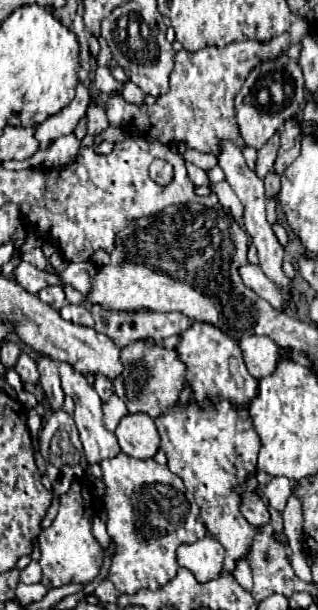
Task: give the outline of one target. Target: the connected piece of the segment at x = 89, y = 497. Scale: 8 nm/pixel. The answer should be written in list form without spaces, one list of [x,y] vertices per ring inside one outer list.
[[[86,479],[76,481],[72,489],[64,493],[64,497],[60,497],[60,509],[56,519],[48,529],[44,529],[38,535],[40,553],[42,553],[38,563],[42,567],[42,585],[46,589],[68,585],[68,583],[84,585],[88,581],[94,581],[94,577],[98,575],[104,561],[104,551],[90,531],[98,507],[100,507],[100,499],[92,493],[92,485]]]

